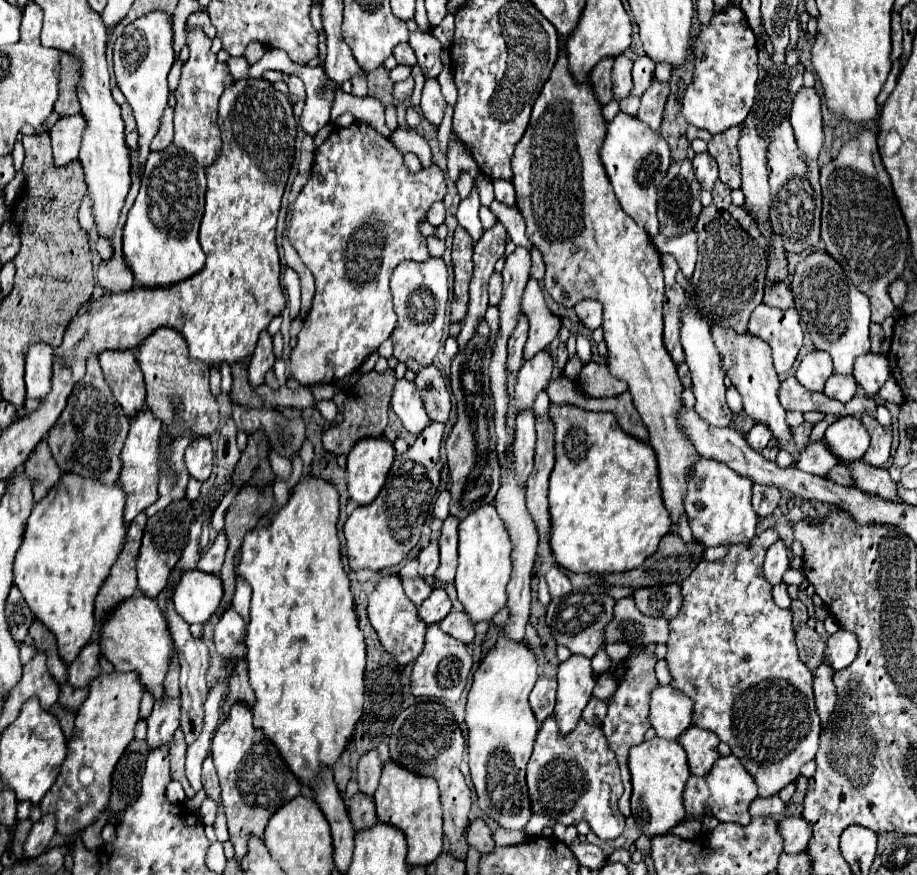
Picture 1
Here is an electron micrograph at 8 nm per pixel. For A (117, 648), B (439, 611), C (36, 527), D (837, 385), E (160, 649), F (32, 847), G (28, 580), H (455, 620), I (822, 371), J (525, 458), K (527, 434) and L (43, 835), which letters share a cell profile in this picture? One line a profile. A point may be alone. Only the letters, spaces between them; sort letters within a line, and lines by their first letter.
A E
B
C G
D
F L
H
I
J K

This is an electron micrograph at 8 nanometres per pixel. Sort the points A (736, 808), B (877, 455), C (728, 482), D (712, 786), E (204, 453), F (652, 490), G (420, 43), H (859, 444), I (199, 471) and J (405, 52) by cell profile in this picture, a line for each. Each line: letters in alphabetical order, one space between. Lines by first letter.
A D
B
C
E I
F
G
H
J

